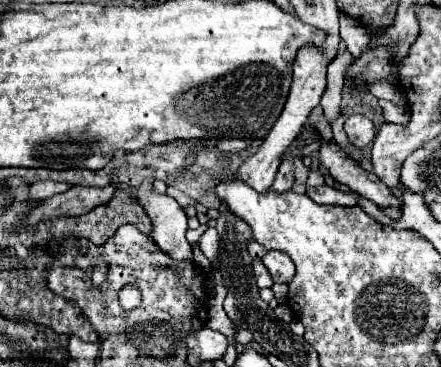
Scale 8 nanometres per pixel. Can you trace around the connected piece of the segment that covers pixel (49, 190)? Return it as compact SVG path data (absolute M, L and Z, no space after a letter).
M40 181L40 183L34 183L28 191L28 197L30 201L42 201L46 197L52 197L56 193L64 193L66 189L70 189L70 185L64 185L64 183L56 183L56 181Z

